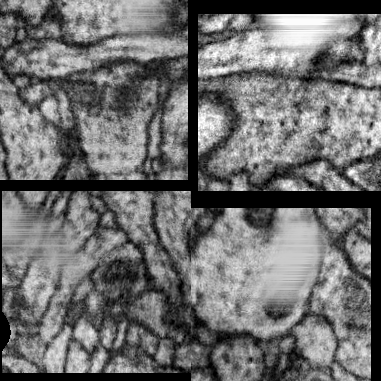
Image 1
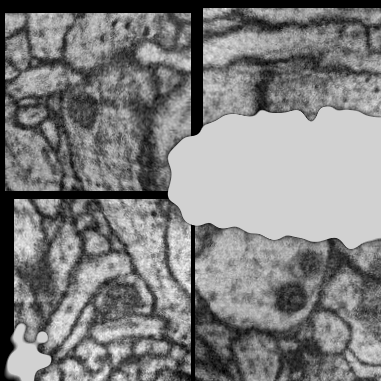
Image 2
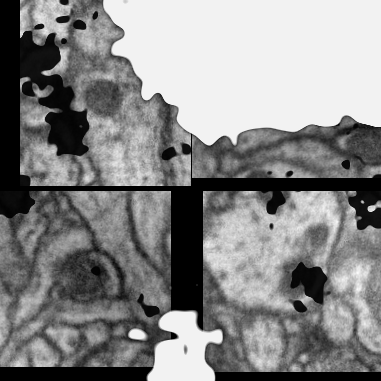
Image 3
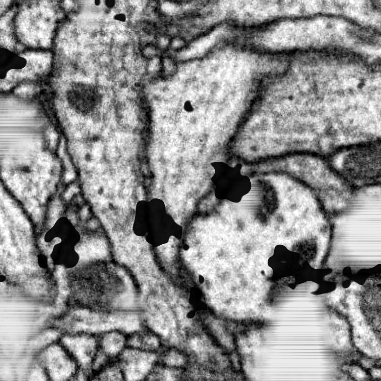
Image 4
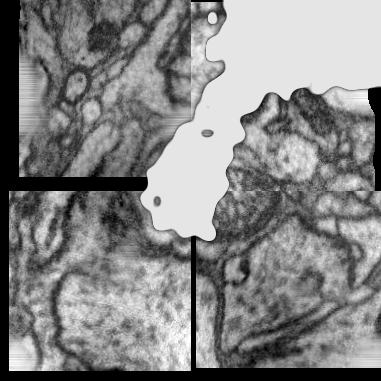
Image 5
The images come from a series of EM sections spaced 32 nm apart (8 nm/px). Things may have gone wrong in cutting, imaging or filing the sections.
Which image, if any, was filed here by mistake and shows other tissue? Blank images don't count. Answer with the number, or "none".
5

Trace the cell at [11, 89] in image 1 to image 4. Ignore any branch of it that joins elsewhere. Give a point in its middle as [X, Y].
[30, 172]

